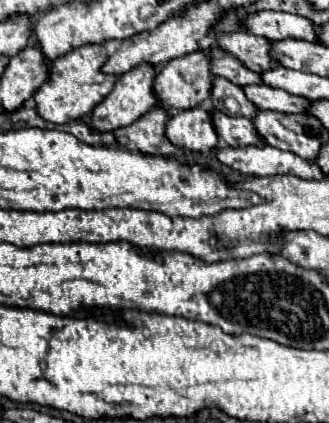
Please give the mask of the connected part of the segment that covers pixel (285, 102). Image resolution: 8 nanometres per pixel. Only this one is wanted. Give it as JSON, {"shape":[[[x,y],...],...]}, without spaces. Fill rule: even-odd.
{"shape":[[[263,83],[243,85],[241,89],[257,109],[269,109],[269,111],[281,111],[281,113],[303,113],[309,105],[309,101],[303,97],[289,95],[283,89],[273,89]]]}

